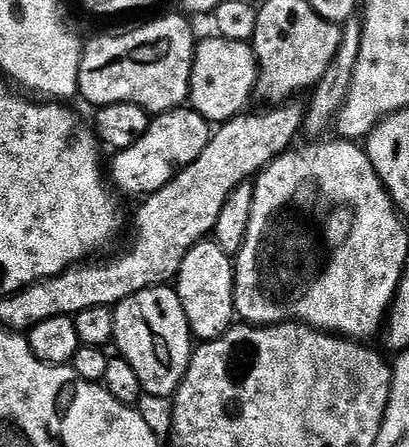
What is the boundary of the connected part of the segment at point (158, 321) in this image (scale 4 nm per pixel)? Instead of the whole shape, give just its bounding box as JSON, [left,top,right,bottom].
[113,285,192,399]

